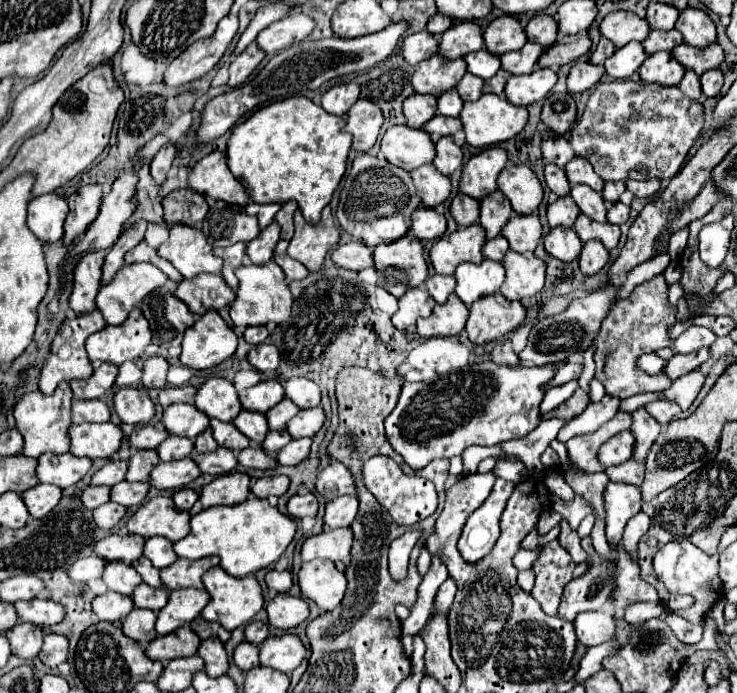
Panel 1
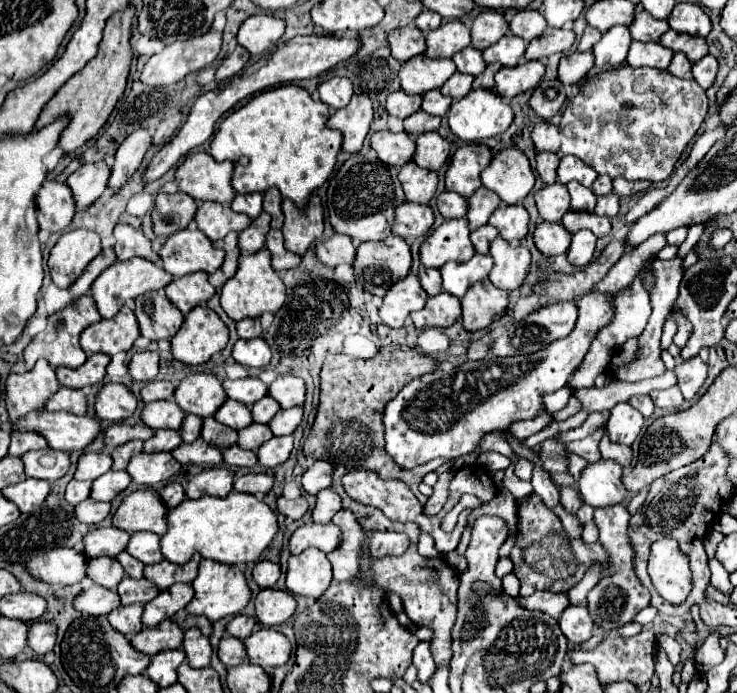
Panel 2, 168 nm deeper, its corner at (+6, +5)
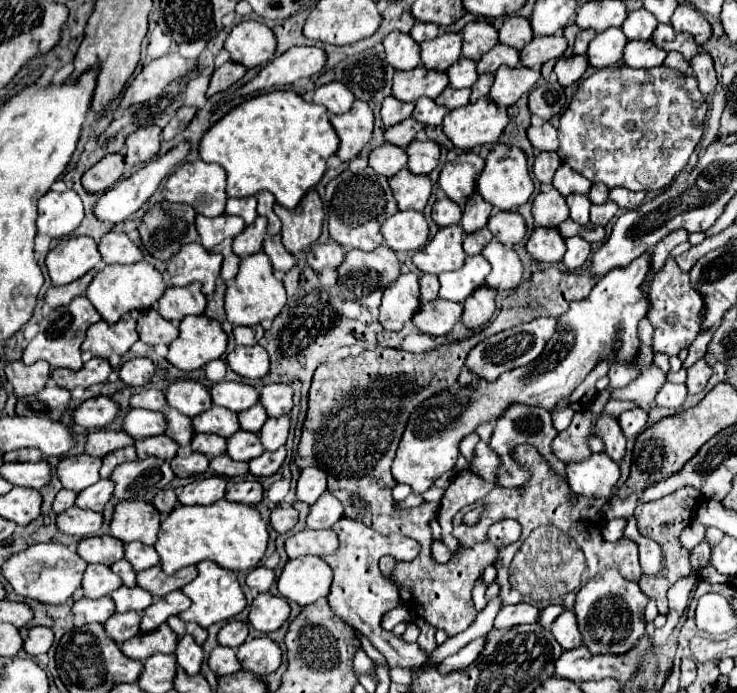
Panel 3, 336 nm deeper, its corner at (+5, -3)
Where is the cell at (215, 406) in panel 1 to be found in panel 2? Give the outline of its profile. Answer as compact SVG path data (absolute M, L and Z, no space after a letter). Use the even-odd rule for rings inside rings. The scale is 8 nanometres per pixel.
M212 373L186 375L176 387L174 397L184 413L194 413L198 417L212 417L226 401L222 383Z

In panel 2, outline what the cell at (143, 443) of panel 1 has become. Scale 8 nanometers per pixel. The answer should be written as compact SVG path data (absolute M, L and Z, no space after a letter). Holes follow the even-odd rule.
M112 423L108 429L104 429L104 447L106 449L114 449L122 443L128 443L132 439L140 439L146 441L148 437L152 437L152 429L148 429L144 423L136 423L136 425L126 425L126 423Z

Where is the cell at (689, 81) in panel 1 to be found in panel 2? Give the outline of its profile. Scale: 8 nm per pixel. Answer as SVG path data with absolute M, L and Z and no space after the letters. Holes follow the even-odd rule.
M674 53L674 57L672 57L672 61L670 61L670 73L674 73L676 77L692 77L692 73L690 73L690 67L692 63L688 61L688 57L684 55L684 53Z

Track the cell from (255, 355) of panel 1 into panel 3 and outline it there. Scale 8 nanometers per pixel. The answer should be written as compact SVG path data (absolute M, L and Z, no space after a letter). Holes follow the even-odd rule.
M261 345L237 347L227 355L227 365L245 379L263 379L269 373L269 355Z

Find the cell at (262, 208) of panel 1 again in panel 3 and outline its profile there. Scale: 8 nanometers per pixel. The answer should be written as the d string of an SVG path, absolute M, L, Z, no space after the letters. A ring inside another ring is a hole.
M243 197L243 199L229 199L225 213L227 215L239 215L239 217L243 217L243 221L247 225L251 225L257 217L255 209L257 209L257 199L255 197Z

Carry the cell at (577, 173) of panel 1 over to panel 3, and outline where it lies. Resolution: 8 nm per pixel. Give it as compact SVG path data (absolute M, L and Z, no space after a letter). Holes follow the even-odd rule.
M561 165L553 177L553 187L563 193L565 197L571 193L581 193L587 195L591 189L591 181L587 177L581 177L581 173L573 171L569 165Z

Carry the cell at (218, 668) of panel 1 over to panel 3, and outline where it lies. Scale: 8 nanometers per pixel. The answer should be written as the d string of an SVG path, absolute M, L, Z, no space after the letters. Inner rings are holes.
M185 635L181 637L179 645L177 645L177 651L175 651L175 657L177 657L177 663L189 673L189 675L197 675L201 671L201 663L205 659L205 653L203 649L195 643L195 639L191 635Z

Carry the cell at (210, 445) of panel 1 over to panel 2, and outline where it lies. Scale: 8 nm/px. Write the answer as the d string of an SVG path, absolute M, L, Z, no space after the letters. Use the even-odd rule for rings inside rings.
M186 415L184 421L182 421L182 427L180 427L182 441L184 441L184 443L190 443L192 439L198 439L198 437L200 437L200 425L202 425L202 419L200 419L200 417L196 417L196 415Z

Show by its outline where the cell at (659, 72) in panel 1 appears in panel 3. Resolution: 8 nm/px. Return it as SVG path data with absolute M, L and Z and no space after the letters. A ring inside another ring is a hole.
M629 41L623 53L625 65L633 69L651 69L663 65L665 57L667 53L663 49L657 49L653 41Z

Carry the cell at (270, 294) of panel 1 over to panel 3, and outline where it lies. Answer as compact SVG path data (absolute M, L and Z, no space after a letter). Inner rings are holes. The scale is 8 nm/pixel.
M259 251L251 257L245 257L239 267L239 275L227 285L225 293L225 313L231 325L257 325L263 319L273 319L281 313L285 305L285 289L283 283L275 279L271 261L265 251Z

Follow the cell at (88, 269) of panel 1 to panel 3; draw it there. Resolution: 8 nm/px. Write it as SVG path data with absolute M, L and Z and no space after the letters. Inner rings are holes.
M71 237L61 241L53 251L49 251L45 265L55 287L69 285L71 281L83 277L87 271L101 263L101 253L93 237Z

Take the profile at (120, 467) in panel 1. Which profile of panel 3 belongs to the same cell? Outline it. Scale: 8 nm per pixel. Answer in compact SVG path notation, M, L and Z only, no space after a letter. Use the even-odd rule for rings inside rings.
M83 453L83 455L65 457L57 465L57 475L65 489L79 493L101 479L99 469L101 469L101 459Z

